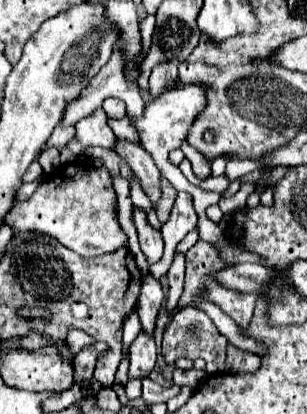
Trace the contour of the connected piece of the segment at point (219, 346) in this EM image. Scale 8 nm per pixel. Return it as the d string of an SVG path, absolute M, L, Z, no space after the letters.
M185 308L179 310L173 320L169 322L165 336L163 336L163 348L161 348L161 356L167 364L173 364L179 356L189 356L189 358L203 358L207 362L207 372L209 374L217 374L223 372L225 368L225 346L227 340L223 334L219 334L219 330L215 330L215 324L211 322L211 318L199 310L199 308Z

